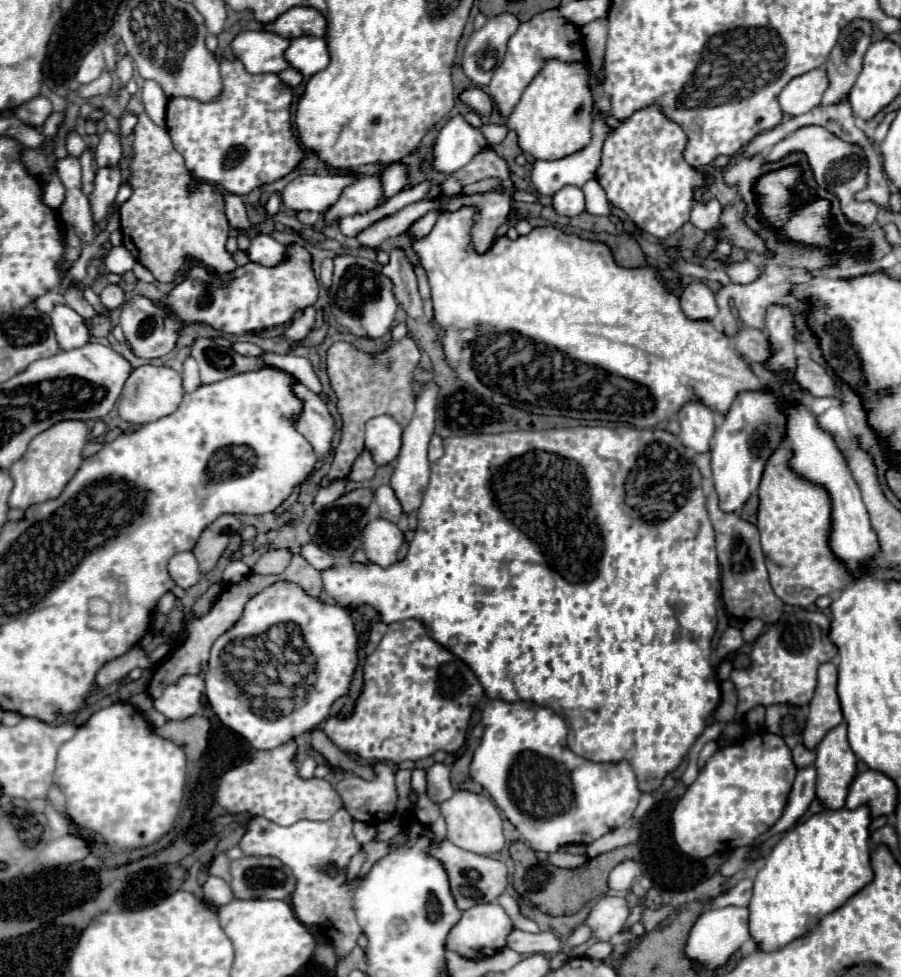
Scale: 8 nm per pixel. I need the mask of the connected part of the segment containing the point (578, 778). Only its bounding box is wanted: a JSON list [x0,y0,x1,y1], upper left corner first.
[471,700,641,852]

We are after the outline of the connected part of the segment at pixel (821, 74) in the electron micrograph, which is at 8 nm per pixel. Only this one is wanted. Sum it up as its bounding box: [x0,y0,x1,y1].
[779,68,829,116]

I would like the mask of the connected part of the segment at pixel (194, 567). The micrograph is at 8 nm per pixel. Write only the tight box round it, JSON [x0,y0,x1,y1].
[169,552,201,590]

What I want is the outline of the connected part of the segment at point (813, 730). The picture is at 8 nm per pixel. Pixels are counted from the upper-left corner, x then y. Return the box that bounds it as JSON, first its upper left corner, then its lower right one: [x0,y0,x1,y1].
[803,662,843,750]

